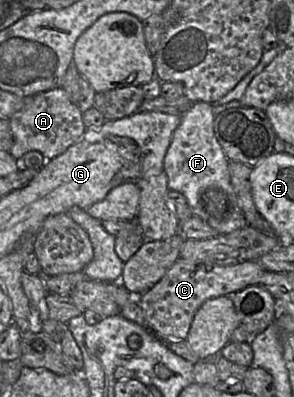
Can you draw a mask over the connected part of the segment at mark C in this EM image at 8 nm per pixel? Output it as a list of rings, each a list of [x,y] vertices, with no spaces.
[[[178,259],[153,287],[137,296],[147,329],[159,339],[186,340],[194,315],[206,300],[232,296],[249,285],[256,285],[264,271],[257,260],[215,265]]]

